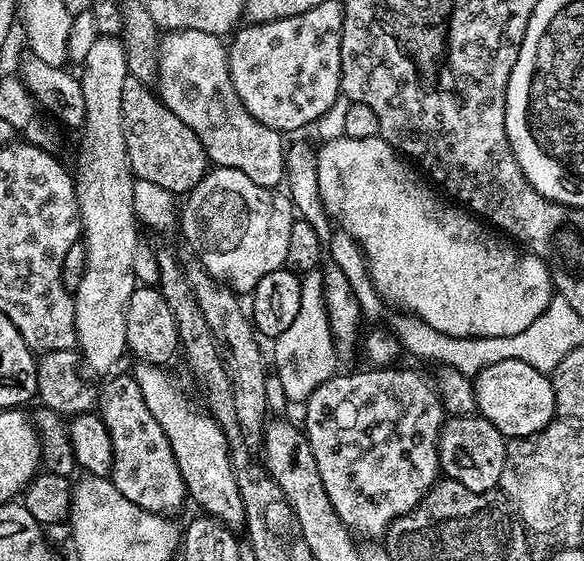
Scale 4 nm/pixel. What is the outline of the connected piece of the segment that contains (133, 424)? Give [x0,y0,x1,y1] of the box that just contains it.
[99,374,187,514]

